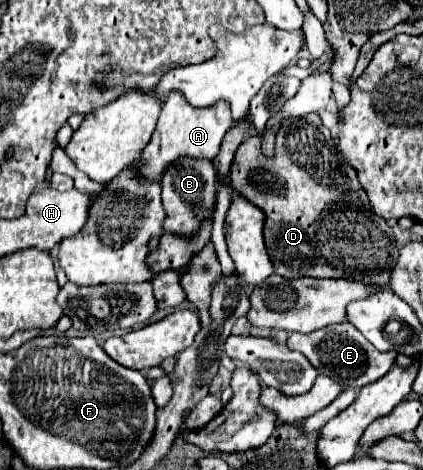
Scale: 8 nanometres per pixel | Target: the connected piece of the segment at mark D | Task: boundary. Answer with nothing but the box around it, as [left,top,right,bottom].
[229,115,399,287]

